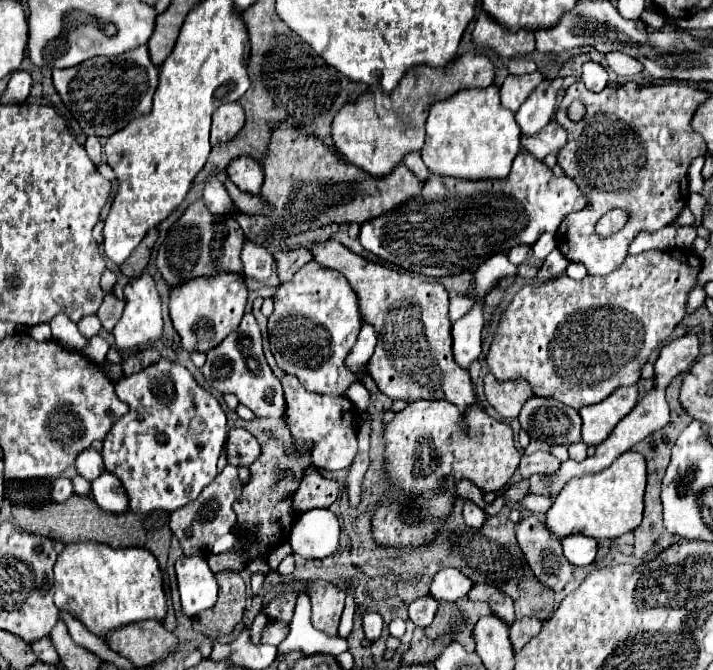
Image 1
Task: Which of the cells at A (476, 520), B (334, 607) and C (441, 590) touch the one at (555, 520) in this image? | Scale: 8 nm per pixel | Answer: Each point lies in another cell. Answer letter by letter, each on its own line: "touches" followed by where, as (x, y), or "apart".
A: apart
B: apart
C: apart

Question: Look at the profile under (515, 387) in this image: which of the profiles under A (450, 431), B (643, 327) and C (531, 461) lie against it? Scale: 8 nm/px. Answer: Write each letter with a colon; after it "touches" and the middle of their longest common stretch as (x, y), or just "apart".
A: touches (503, 419)
B: touches (513, 379)
C: apart

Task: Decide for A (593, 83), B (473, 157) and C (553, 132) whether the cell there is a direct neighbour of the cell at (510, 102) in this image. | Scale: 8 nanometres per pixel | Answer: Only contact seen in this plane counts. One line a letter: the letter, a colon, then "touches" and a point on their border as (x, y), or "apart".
A: apart
B: touches (501, 102)
C: apart

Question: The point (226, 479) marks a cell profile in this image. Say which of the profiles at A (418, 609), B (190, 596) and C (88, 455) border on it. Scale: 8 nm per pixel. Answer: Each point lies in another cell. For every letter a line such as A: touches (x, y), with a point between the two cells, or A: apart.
A: apart
B: touches (194, 555)
C: apart

